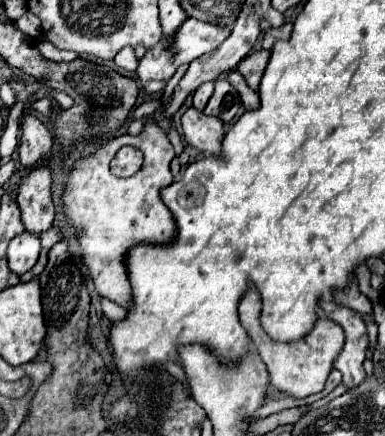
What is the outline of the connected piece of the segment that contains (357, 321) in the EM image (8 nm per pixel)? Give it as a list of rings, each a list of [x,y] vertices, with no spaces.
[[[320,298],[318,306],[324,312],[324,316],[332,318],[344,328],[346,342],[342,354],[338,354],[334,362],[334,368],[342,372],[342,382],[354,388],[366,378],[366,372],[362,368],[362,362],[366,358],[366,348],[368,348],[368,334],[366,334],[364,320],[352,308],[338,306],[330,298]]]

